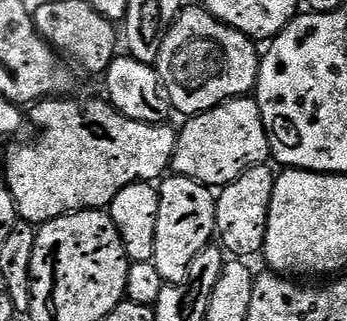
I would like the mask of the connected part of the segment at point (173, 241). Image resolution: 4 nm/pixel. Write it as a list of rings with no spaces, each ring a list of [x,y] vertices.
[[[167,176],[158,183],[159,211],[157,212],[157,240],[154,264],[161,272],[161,280],[169,286],[180,286],[187,281],[191,262],[206,246],[212,245],[215,233],[215,199],[212,187],[203,186],[197,180]]]

